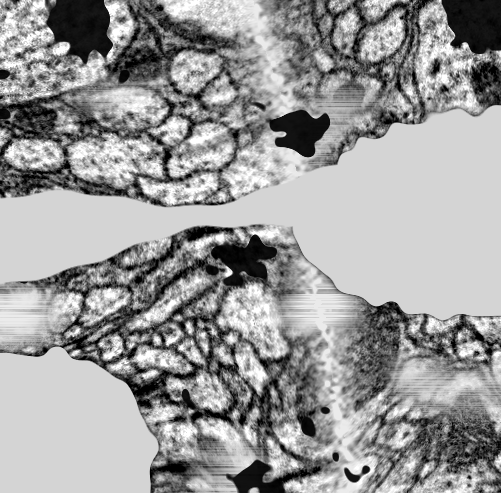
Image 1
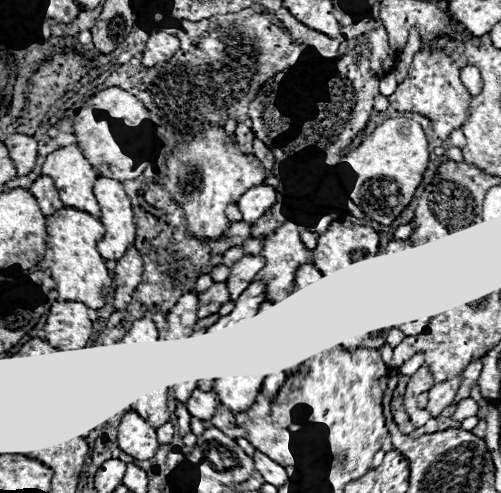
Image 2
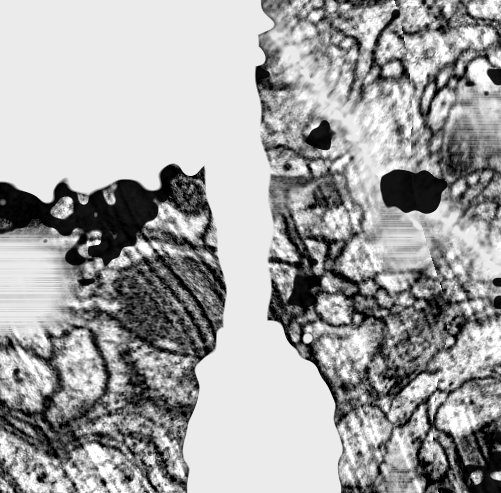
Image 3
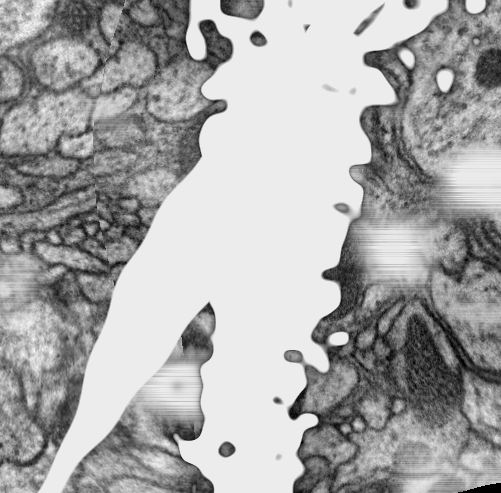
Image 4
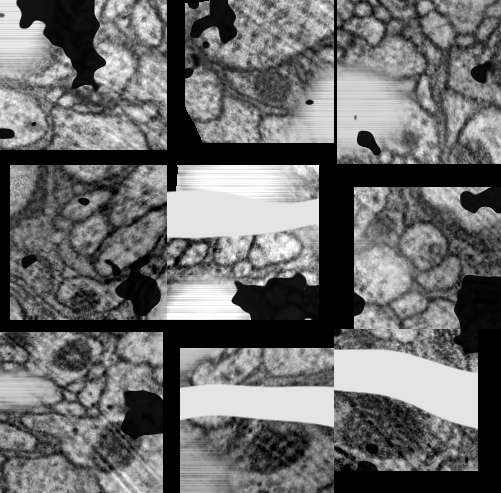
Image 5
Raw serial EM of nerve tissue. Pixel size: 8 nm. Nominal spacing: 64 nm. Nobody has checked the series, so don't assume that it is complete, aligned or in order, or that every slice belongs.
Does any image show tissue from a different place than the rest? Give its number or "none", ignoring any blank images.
none

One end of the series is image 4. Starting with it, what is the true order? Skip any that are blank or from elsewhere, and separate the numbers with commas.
4, 1, 3, 2, 5

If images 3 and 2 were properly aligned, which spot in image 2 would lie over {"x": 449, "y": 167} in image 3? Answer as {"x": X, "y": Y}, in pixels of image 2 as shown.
{"x": 218, "y": 435}

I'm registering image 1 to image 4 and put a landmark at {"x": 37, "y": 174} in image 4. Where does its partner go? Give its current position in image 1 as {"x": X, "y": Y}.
{"x": 139, "y": 264}

